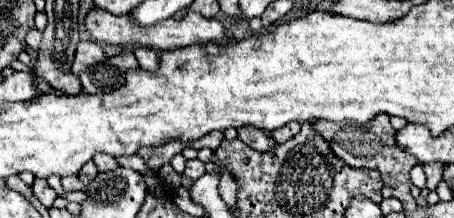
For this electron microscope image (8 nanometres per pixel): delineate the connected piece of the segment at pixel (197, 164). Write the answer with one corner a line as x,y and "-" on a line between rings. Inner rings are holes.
194,159
194,161
186,161
186,171
184,171
190,179
200,179
204,173
206,173
206,169
204,169
204,163
200,161
200,159

